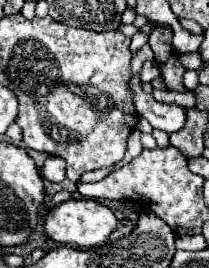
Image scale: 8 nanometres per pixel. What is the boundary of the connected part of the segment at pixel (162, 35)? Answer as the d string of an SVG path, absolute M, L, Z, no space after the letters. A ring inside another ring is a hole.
M157 26L155 30L153 30L153 34L149 36L149 46L153 48L153 52L155 52L155 62L161 66L169 56L171 56L171 52L173 52L173 48L171 48L171 38L173 38L173 32L171 32L171 28L167 28L167 26Z

